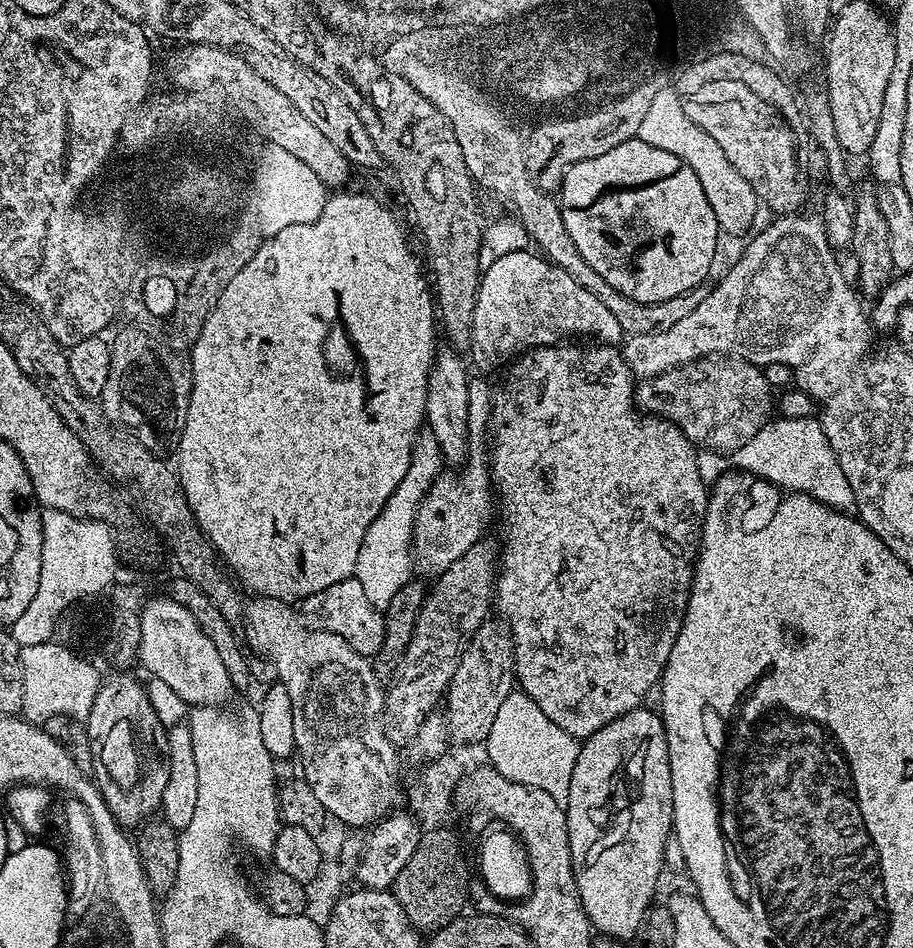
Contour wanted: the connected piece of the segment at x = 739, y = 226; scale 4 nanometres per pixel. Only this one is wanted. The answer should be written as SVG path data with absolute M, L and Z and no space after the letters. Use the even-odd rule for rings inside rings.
M669 90L665 95L659 95L650 110L646 110L646 118L642 118L642 126L638 137L650 146L658 146L658 150L666 150L694 170L702 182L702 190L706 190L706 202L710 202L710 210L714 210L714 218L718 222L721 233L740 236L756 220L758 201L750 182L730 166L730 158L722 154L722 146L702 130L690 118L686 118L684 106L680 103L679 95Z

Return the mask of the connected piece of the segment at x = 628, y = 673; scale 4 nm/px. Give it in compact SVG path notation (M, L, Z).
M561 342L559 344L545 344L543 348L527 349L507 369L509 372L505 374L504 381L500 385L498 383L495 385L492 393L492 423L490 425L490 475L494 496L498 501L498 520L500 516L500 536L498 535L498 540L502 545L498 557L494 608L495 611L501 612L499 615L503 617L509 630L512 631L512 649L514 650L514 662L516 663L515 683L518 685L519 691L525 692L530 699L538 702L542 714L546 714L546 718L550 718L550 722L562 726L562 730L566 730L566 734L570 734L575 740L583 742L598 730L602 730L602 726L614 722L614 718L622 718L622 714L641 707L647 701L644 699L647 698L648 691L651 688L653 691L659 685L664 675L666 662L670 658L670 650L674 650L674 642L682 630L682 622L684 621L686 606L692 589L692 571L696 569L696 556L700 553L700 532L704 528L704 515L708 509L710 488L704 478L702 463L700 464L699 458L696 457L696 452L698 453L697 445L688 440L686 434L682 434L682 430L677 424L672 424L659 416L641 414L638 411L638 404L634 399L634 377L628 363L624 361L623 351L619 347L599 342L585 343L588 344L585 348L580 344L583 343Z

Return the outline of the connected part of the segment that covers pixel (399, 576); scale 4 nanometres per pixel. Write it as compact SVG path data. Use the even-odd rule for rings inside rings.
M421 427L412 447L410 467L406 470L406 478L402 478L402 482L398 482L394 494L390 494L390 498L386 498L386 506L382 506L382 510L378 510L378 518L368 522L368 529L362 538L362 550L358 550L358 562L356 563L354 578L358 582L362 582L362 590L366 593L366 599L370 601L370 606L381 610L388 608L394 599L394 594L398 594L398 590L402 590L402 586L406 586L406 582L413 579L412 535L414 534L414 518L418 514L418 506L422 502L422 498L426 498L430 486L442 474L444 467L444 455L438 446L438 438L434 438L434 434L428 427Z

